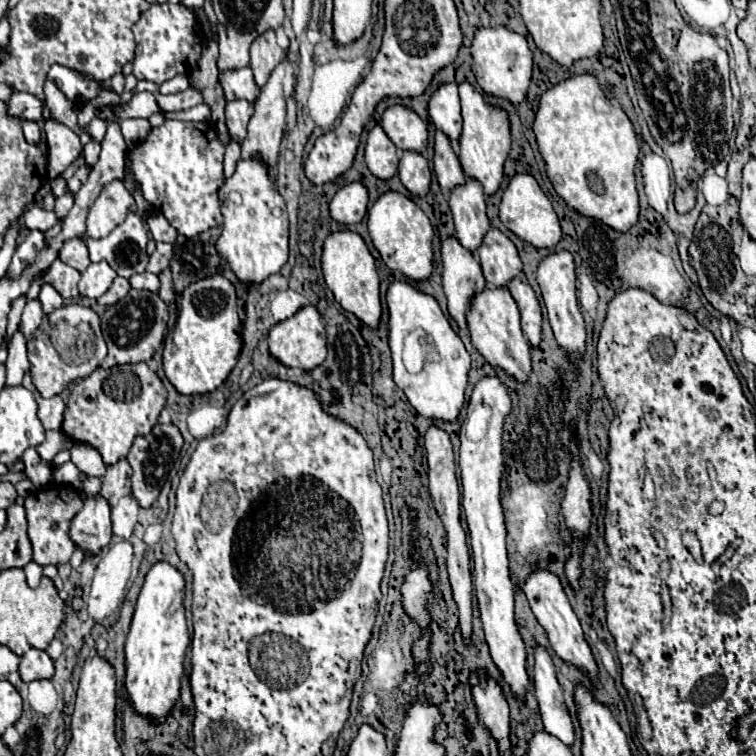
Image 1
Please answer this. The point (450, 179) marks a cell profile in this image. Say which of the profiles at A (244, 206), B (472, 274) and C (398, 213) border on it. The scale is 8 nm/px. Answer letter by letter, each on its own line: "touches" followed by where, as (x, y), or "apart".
A: apart
B: apart
C: apart

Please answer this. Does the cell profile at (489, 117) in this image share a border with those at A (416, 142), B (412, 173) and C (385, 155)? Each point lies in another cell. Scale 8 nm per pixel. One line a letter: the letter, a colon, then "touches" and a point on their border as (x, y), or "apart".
A: apart
B: apart
C: apart

